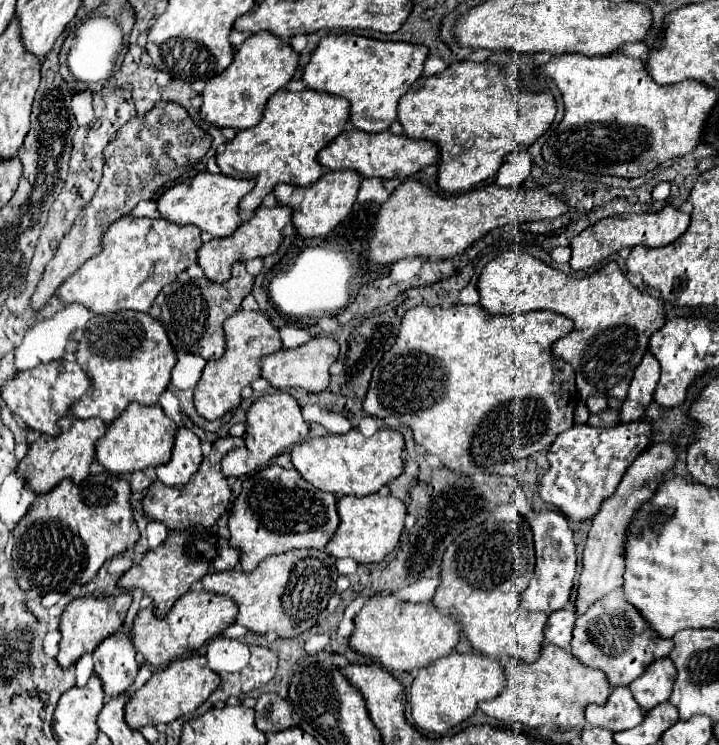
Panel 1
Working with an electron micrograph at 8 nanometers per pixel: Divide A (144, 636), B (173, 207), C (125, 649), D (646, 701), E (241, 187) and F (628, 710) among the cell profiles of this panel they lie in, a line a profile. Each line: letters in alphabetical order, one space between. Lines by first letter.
A
B E
C
D
F

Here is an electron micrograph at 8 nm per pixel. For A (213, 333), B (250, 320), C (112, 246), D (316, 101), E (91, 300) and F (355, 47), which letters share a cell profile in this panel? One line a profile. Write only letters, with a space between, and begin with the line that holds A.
A
B
C E
D
F

